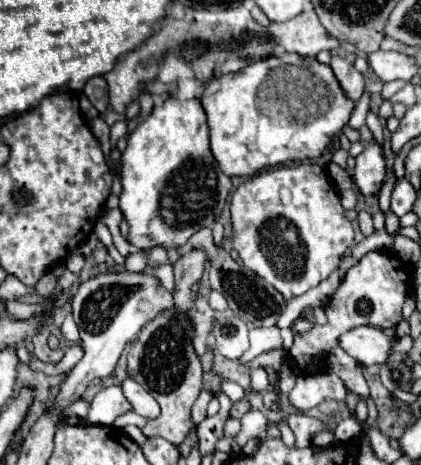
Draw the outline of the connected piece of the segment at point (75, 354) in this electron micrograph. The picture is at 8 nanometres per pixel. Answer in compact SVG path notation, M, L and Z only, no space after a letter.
M71 345L69 349L67 349L67 353L65 353L65 357L61 359L61 363L53 363L53 365L47 365L47 363L41 363L39 359L35 359L35 361L31 361L31 367L33 369L39 369L39 371L43 371L43 373L47 373L47 375L59 375L59 373L69 373L79 361L81 361L81 357L83 357L83 347L79 347L79 345Z

